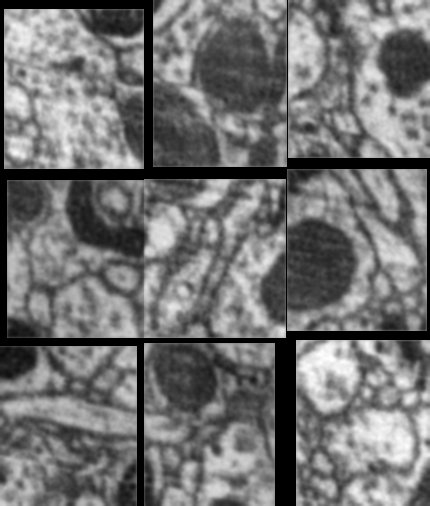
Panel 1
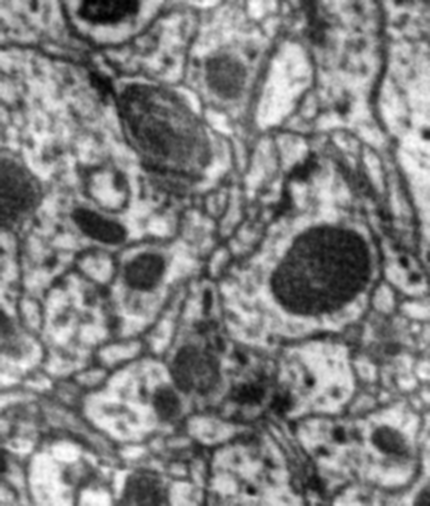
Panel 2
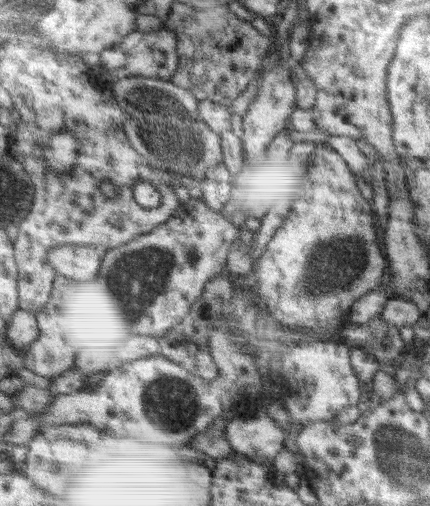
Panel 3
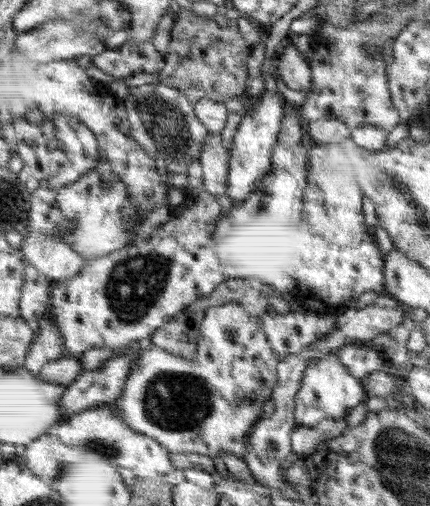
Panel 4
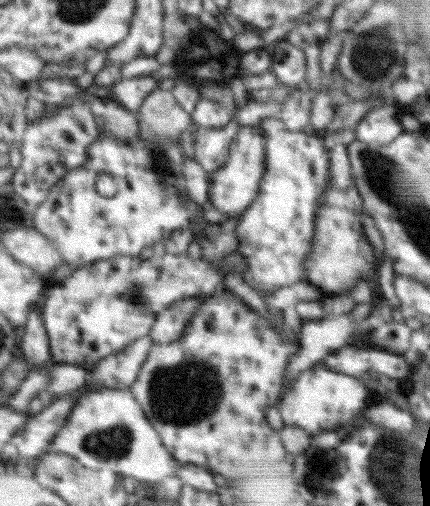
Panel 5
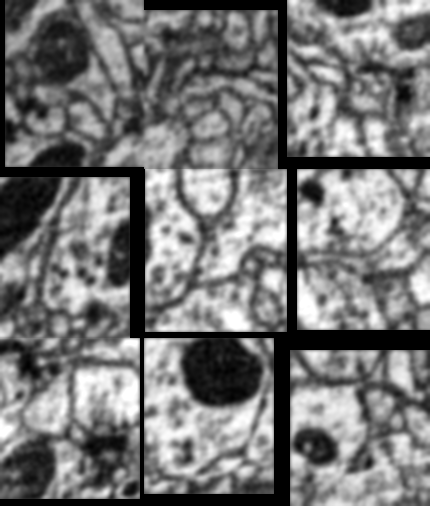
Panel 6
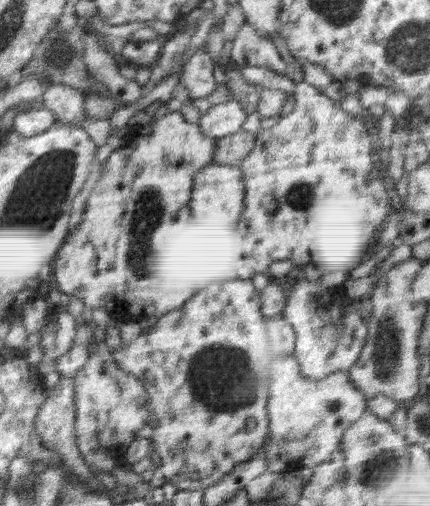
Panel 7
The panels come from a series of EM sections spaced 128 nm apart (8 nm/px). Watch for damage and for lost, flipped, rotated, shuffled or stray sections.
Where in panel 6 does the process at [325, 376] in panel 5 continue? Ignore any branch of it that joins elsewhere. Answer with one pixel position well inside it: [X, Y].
[107, 398]

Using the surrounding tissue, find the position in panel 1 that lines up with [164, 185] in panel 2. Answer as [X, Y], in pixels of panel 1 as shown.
[163, 195]

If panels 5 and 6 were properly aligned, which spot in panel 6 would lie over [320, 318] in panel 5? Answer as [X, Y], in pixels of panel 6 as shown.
[95, 326]

